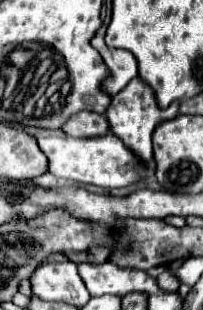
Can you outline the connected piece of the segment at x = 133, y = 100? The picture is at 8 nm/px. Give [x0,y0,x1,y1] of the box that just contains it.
[106,78,178,164]

